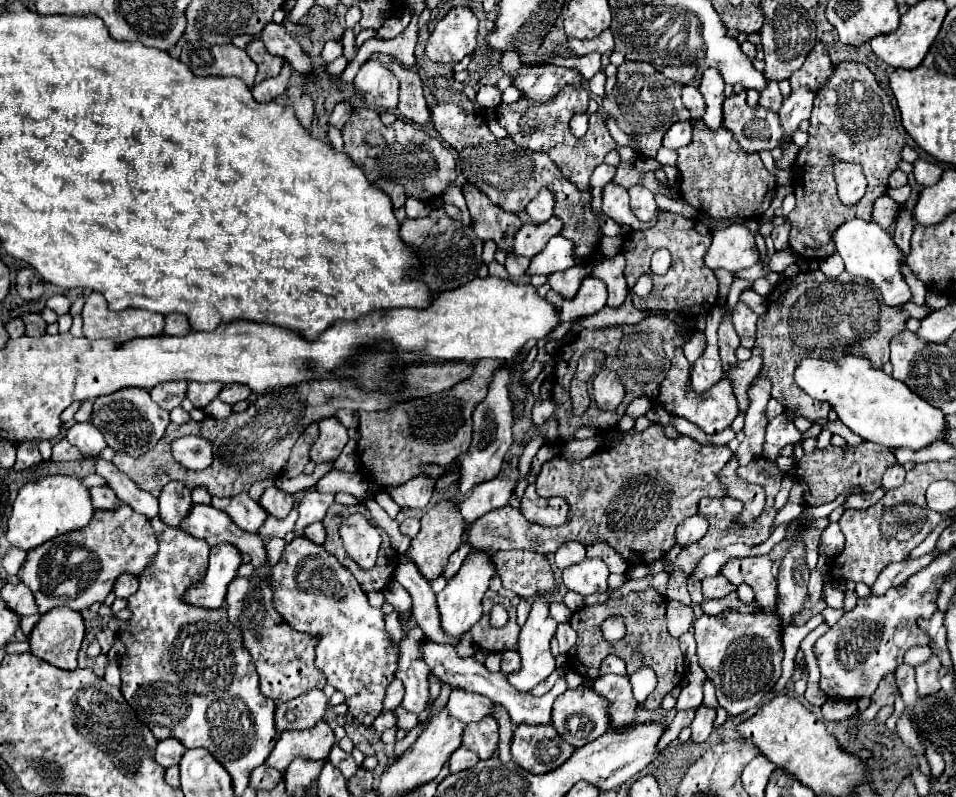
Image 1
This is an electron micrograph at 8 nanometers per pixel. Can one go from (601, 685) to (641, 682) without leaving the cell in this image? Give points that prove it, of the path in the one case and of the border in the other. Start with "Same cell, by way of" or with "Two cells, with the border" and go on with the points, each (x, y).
Two cells, with the border (629, 678), (632, 685), (634, 698), (637, 700), (639, 705)

